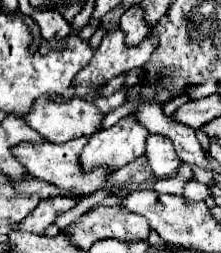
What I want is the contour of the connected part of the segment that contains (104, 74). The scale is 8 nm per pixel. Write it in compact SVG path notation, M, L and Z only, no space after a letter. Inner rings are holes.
M118 28L114 32L108 32L94 52L92 62L80 70L76 76L78 80L78 94L86 96L94 84L102 84L112 80L114 76L128 72L132 68L142 68L148 60L154 48L158 46L156 36L146 36L138 46L126 46L124 32Z

